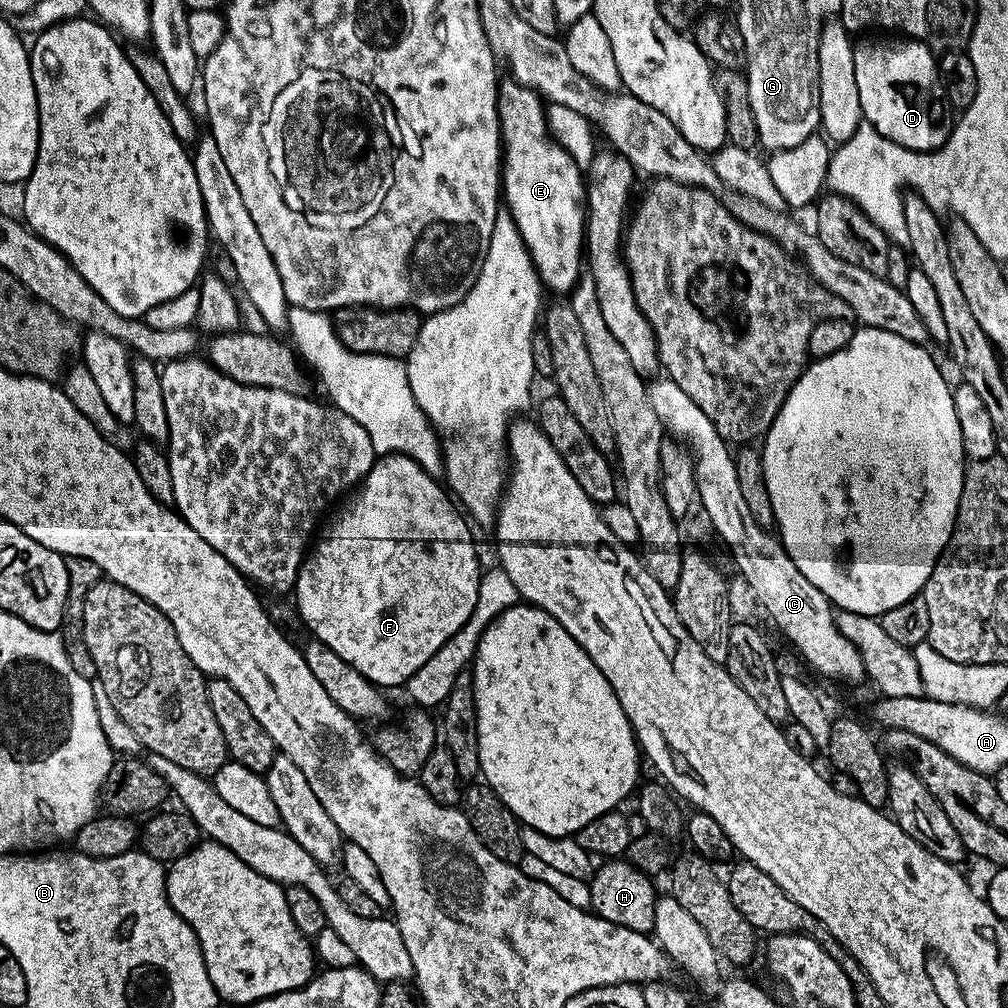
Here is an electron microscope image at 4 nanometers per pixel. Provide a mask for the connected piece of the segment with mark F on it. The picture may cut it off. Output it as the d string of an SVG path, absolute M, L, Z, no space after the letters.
M395 454L379 457L372 469L364 476L359 487L347 497L349 500L345 502L344 509L337 514L336 524L340 528L330 529L328 536L322 537L320 541L317 539L311 545L304 563L300 565L300 573L296 576L294 597L296 596L296 604L300 607L300 616L304 619L305 626L312 631L311 635L326 646L330 646L330 650L334 650L338 658L354 666L354 670L358 670L369 682L384 690L389 690L388 688L394 687L395 684L403 685L408 681L415 671L463 626L474 612L475 604L478 602L482 565L480 566L480 560L476 557L476 544L472 541L471 530L468 529L469 521L450 499L449 493L445 491L442 484L440 489L439 483L441 484L441 481L430 475L418 462L414 462L414 458Z

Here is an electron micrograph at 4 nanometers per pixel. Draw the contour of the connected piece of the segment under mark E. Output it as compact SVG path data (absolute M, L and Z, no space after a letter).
M511 78L501 79L498 84L498 95L496 105L500 107L500 134L502 137L502 198L506 208L511 212L517 229L521 232L522 242L528 248L529 258L536 272L540 276L541 285L545 289L553 288L556 292L571 293L576 286L576 281L582 275L582 261L586 256L586 180L579 166L575 164L574 158L556 141L548 129L548 117L546 115L546 104L539 92L533 88L522 86L517 80Z

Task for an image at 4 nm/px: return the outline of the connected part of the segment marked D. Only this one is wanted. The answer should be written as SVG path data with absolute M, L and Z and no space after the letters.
M892 38L889 44L860 44L852 49L854 78L858 78L858 102L863 119L873 124L886 138L915 152L935 152L948 140L953 117L948 117L950 105L944 96L937 57L920 38Z

